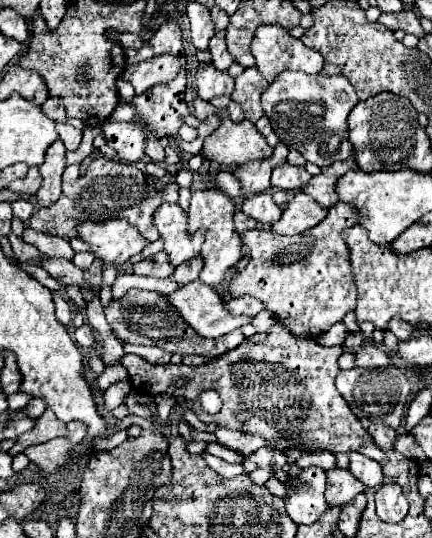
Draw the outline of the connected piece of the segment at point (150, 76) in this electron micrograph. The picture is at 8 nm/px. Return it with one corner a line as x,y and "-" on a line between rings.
164,53
164,55
156,55
142,63
126,65
120,79
130,81
134,85
136,95
142,95
146,89
150,89
154,85
172,81
178,75
178,71
180,71
178,57

